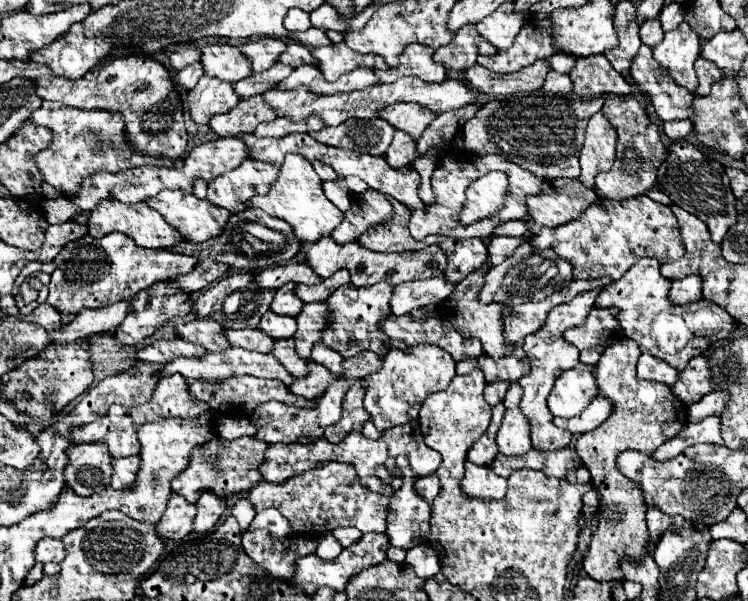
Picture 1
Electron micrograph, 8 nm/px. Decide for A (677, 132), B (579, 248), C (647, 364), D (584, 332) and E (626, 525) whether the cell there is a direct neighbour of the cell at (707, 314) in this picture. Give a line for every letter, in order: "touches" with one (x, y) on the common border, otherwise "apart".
A: apart
B: touches (634, 264)
C: touches (662, 359)
D: touches (616, 316)
E: touches (634, 342)

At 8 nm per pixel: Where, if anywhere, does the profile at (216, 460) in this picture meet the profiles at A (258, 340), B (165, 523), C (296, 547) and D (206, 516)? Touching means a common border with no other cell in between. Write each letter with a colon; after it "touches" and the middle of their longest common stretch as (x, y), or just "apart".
A: apart
B: touches (183, 497)
C: apart
D: touches (210, 492)

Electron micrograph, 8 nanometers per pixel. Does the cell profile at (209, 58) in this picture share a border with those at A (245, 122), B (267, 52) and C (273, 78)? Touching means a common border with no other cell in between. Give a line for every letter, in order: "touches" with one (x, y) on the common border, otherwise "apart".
A: apart
B: touches (246, 58)
C: touches (242, 78)

